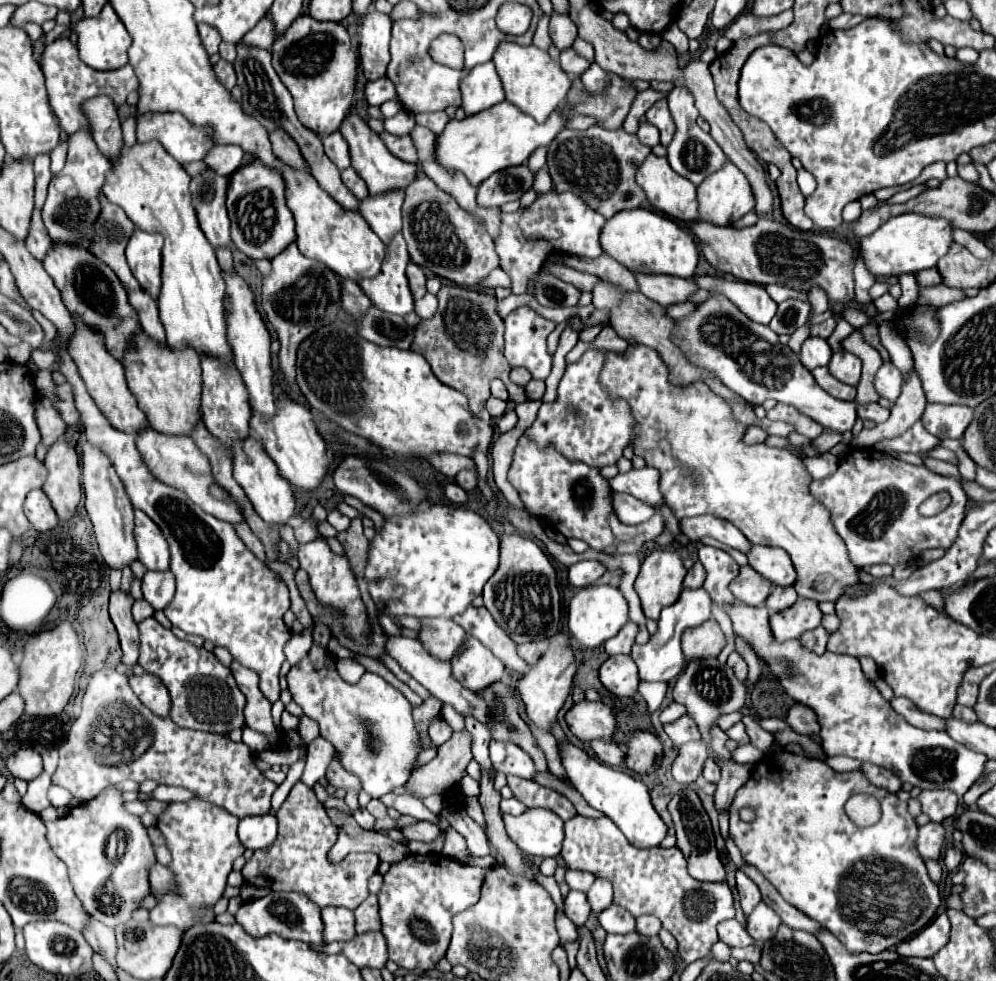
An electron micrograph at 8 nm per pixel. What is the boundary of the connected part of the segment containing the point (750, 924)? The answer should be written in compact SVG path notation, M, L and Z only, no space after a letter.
M760 901L758 907L746 917L746 929L758 943L770 939L770 935L774 935L774 931L778 929L778 925L780 925L778 913L764 901Z

